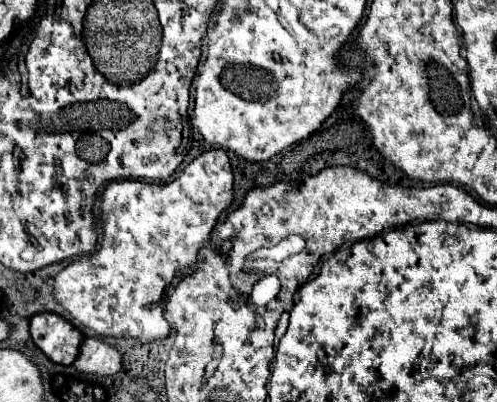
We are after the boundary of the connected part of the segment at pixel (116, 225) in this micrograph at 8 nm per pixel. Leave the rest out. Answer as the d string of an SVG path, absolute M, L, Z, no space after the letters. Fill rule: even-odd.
M216 149L202 153L170 183L142 183L142 181L112 181L102 193L104 237L94 255L84 255L72 261L56 275L54 295L70 311L70 315L84 327L104 337L134 337L142 343L168 337L170 325L164 319L160 299L174 275L196 263L200 247L208 241L212 227L220 213L232 203L232 169L226 151Z

